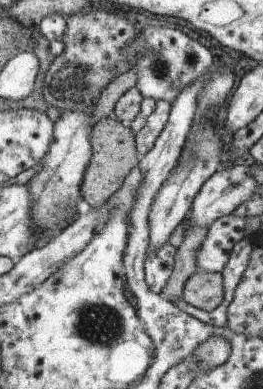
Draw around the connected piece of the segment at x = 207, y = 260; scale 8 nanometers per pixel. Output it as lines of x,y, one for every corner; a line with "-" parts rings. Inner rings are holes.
234,214
214,221
208,228
204,243
198,249
195,259
197,269
208,273
222,272
236,242
245,238
244,227
246,219

